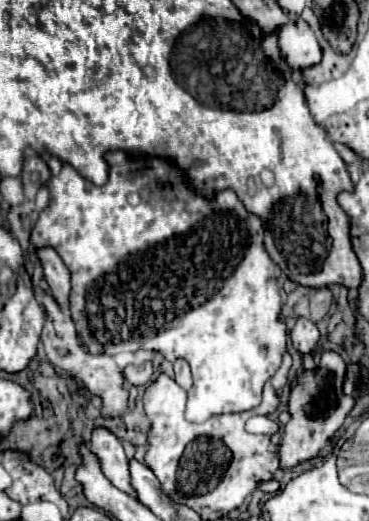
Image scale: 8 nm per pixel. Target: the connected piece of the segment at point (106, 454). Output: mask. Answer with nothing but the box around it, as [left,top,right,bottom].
[89,426,135,494]

